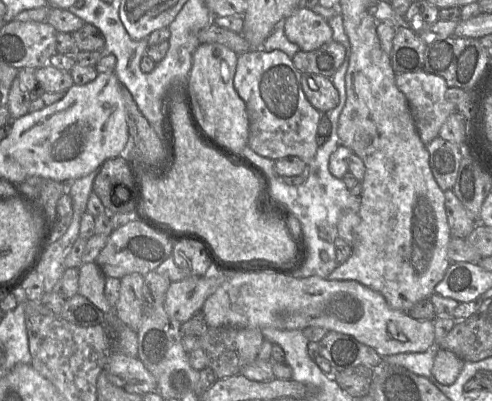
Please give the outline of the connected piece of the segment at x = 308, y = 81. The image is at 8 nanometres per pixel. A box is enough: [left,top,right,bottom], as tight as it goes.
[301,73,339,113]

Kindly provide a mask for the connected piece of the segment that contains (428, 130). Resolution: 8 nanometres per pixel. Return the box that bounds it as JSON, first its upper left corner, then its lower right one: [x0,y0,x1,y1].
[395,70,475,145]

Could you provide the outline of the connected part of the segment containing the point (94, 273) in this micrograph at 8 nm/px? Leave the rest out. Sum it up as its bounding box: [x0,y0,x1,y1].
[78,262,114,314]

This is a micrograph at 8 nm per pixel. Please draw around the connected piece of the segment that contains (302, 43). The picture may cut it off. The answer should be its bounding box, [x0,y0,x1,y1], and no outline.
[282,8,333,52]

